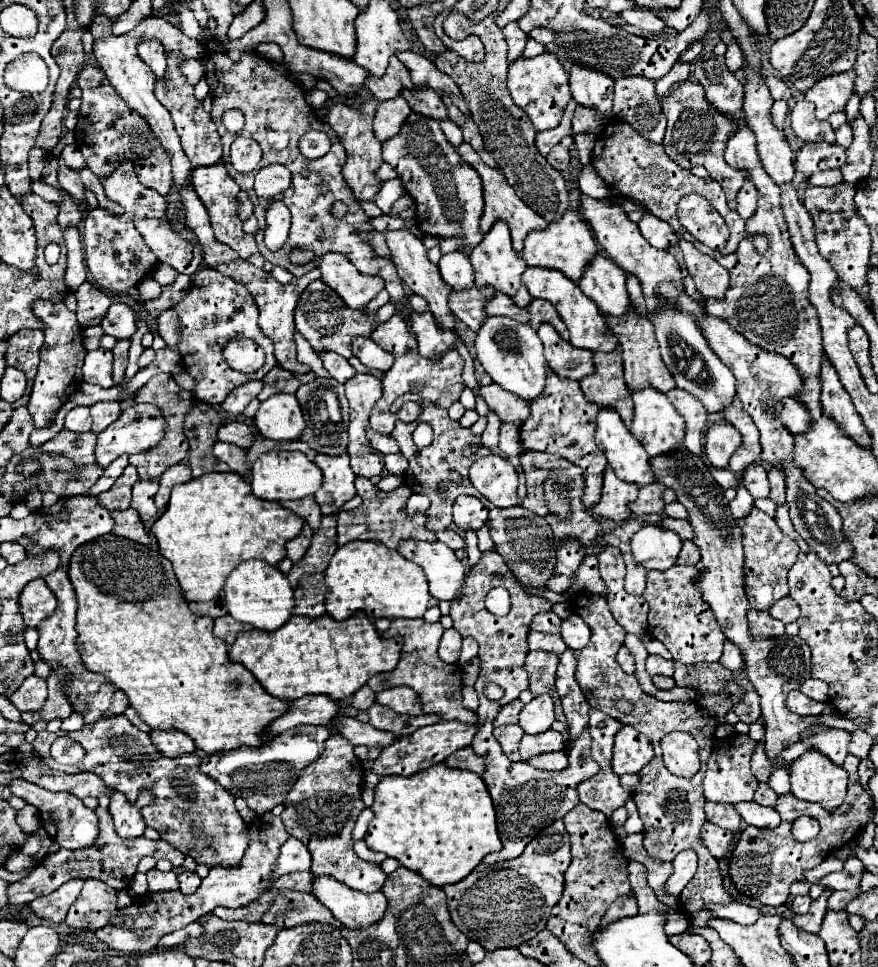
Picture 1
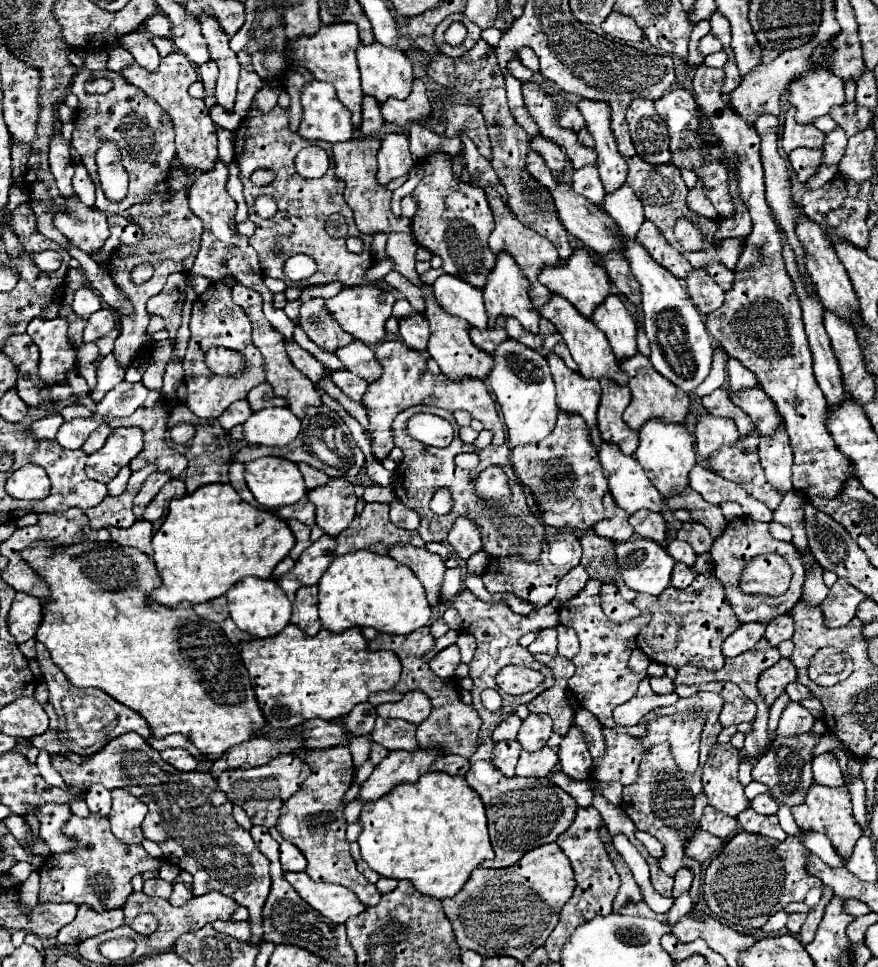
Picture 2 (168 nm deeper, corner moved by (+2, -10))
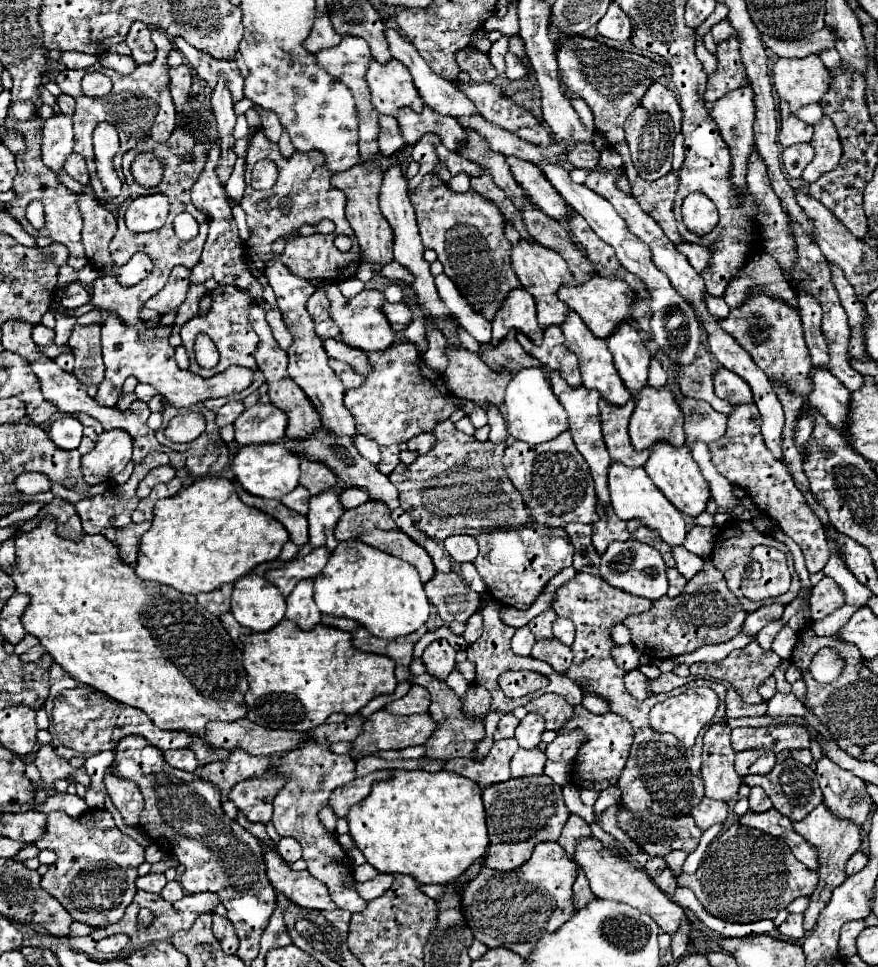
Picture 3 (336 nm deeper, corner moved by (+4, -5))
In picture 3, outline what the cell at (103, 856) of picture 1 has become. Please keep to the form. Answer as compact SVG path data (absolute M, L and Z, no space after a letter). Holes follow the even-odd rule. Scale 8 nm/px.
M106 809L86 811L80 817L70 817L64 811L52 811L46 817L46 835L38 839L36 847L52 849L58 855L58 859L52 865L48 865L48 871L42 877L40 885L46 893L56 897L64 905L64 909L72 915L72 919L94 927L106 927L122 919L124 909L132 903L136 893L136 885L134 885L136 869L138 865L144 863L144 847L116 827L110 811Z

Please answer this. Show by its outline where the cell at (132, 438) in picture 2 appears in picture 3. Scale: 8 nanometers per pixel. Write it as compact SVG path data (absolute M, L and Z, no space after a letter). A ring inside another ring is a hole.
M122 429L104 431L96 447L82 455L82 475L88 485L110 481L132 459L132 439Z

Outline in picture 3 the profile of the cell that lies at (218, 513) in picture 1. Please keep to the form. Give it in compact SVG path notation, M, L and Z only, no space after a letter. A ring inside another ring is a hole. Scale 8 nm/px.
M202 477L190 487L182 489L178 495L160 499L156 503L152 527L140 539L136 575L144 581L156 581L174 587L180 593L208 593L226 583L238 581L260 563L274 561L286 541L290 541L288 531L264 511L244 505L236 495L232 481L226 477Z

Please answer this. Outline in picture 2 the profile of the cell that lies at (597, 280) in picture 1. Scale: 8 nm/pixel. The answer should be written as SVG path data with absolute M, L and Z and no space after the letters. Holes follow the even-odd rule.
M610 294L594 312L594 324L606 334L612 352L618 362L628 360L638 354L636 348L636 324L630 312L626 310L624 302Z

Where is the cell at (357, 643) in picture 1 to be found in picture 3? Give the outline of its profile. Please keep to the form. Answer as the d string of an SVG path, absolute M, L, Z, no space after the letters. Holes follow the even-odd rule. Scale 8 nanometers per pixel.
M284 619L278 627L266 633L250 633L244 639L244 669L248 673L250 689L244 697L248 705L248 719L270 729L308 731L322 725L332 713L352 715L378 695L390 695L396 689L394 661L376 655L362 653L350 643L350 633L318 623L312 631L302 631L296 623Z

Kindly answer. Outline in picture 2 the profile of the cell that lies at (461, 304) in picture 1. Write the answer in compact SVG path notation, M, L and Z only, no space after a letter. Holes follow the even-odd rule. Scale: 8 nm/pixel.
M496 322L496 328L486 328L484 332L476 332L476 328L470 328L470 338L472 338L472 342L480 348L480 350L484 350L484 352L488 352L488 354L494 354L496 352L496 348L502 344L502 342L506 342L508 340L508 334L506 334L506 330L504 330L504 322Z

